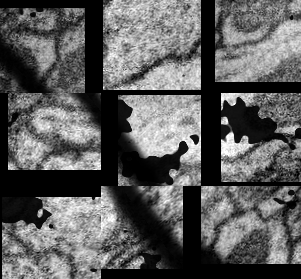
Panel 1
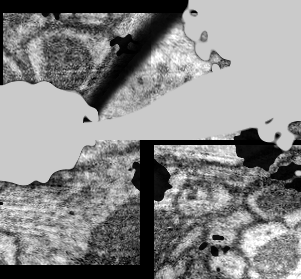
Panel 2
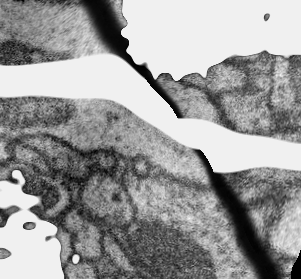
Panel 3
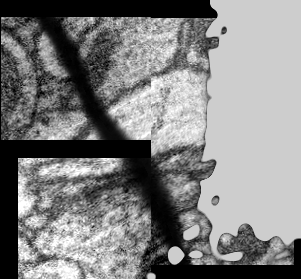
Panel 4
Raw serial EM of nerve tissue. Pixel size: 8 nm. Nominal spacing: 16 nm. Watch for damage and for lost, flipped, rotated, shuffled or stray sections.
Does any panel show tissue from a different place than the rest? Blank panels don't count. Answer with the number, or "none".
none

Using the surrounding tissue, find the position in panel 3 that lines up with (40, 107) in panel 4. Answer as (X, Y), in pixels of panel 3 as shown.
(266, 85)

